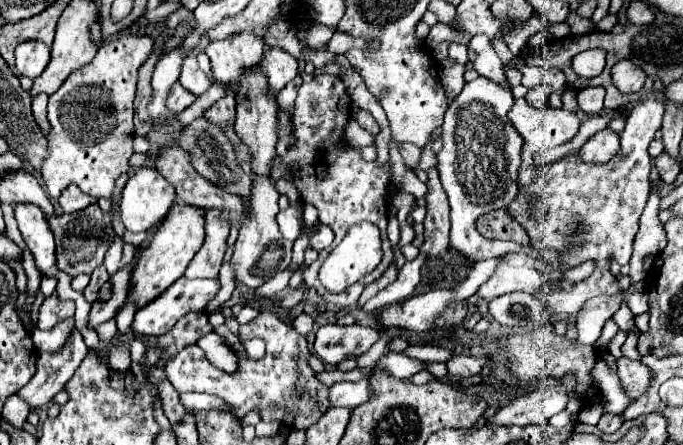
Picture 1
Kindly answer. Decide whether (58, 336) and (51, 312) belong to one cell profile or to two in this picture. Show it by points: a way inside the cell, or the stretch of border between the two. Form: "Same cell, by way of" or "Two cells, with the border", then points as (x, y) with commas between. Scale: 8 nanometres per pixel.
Two cells, with the border (37, 327), (40, 330), (52, 329), (64, 317)

